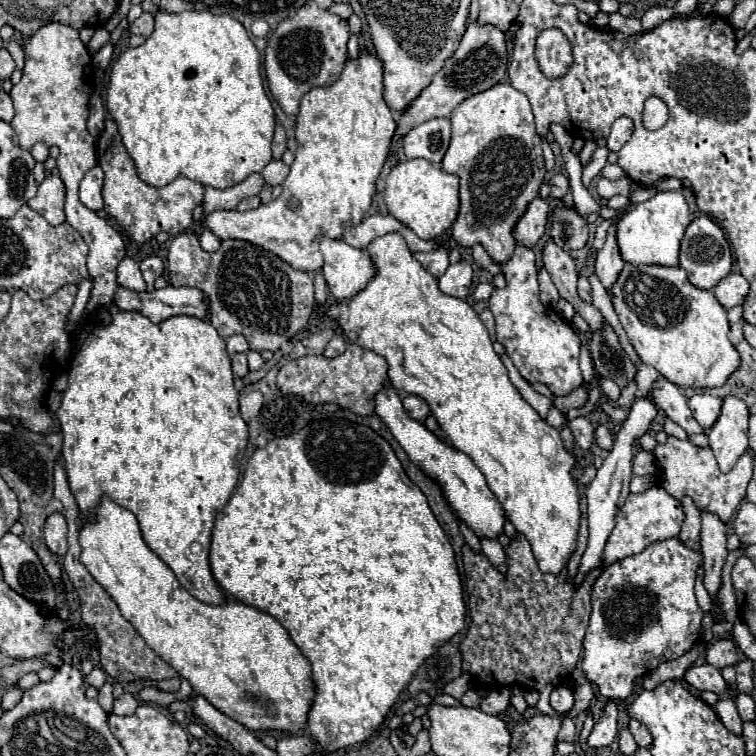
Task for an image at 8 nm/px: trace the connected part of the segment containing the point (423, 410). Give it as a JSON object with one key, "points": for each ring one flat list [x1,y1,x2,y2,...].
{"points":[[404,396,402,398,402,406,404,406,404,410,408,412,408,416,412,418,412,420,426,420,426,416,430,414,430,408,428,408,428,404,422,400,422,398,418,398,418,396]]}

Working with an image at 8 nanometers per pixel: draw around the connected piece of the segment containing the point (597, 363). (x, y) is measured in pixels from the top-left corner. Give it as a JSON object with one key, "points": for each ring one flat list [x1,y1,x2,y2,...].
{"points":[[610,326,592,334,590,354,592,354,592,362,598,376,614,380,620,388,628,386,638,372,638,366,630,358,626,358]]}

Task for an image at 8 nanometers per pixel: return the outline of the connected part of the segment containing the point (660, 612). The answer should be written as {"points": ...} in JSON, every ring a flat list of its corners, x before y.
{"points":[[678,536,654,542,644,552,628,556,604,568,592,588,592,614,584,636,582,670,606,698,600,720,594,724,586,748,610,746,618,734,618,702,626,702,642,676,664,660,686,654,700,634,702,610,696,604,696,570,702,566,702,552,680,542]]}

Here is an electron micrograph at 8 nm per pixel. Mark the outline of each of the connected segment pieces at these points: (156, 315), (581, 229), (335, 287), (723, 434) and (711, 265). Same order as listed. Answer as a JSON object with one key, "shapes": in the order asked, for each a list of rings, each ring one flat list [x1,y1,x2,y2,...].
{"shapes":[[[166,286,152,292,134,292,128,288,118,288,114,304,118,306,118,310,136,310,152,322,162,322,178,314,188,314,202,320,210,318,208,296,202,290,188,286]],[[562,204,548,214,548,232,566,252,584,248,588,242,588,222,574,208]],[[322,238,320,252,324,256,322,274,336,300,348,300,358,294,374,276,370,258,362,250,348,246,344,240]],[[736,396,722,400,722,412,714,426,706,432,710,448,722,472,728,472,748,450,748,406]],[[706,214,694,216,690,226,686,228,686,234,680,244,680,266,686,270,688,280,702,290,712,290,724,276,730,274,732,270,730,246,724,238,722,228,716,222,712,222]]]}

